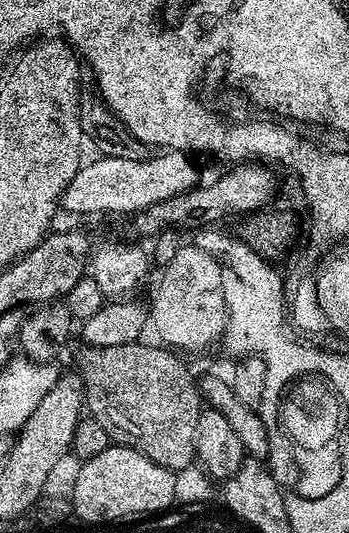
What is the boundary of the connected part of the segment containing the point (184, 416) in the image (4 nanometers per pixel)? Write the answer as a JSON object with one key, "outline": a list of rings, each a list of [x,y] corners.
{"outline":[[[130,342],[86,347],[79,368],[84,403],[90,417],[104,428],[112,443],[131,447],[165,469],[178,472],[190,467],[196,459],[196,426],[203,411],[203,400],[198,383],[194,382],[188,368],[177,358],[179,356],[170,349],[155,346],[147,346],[145,342]]]}

